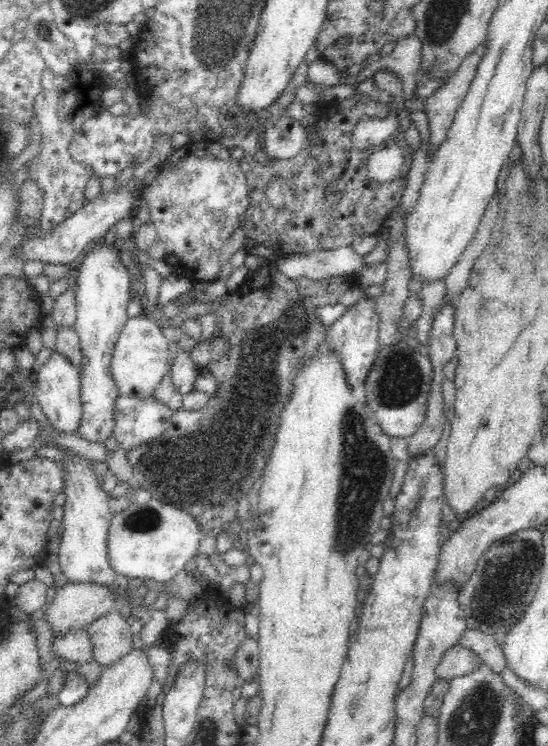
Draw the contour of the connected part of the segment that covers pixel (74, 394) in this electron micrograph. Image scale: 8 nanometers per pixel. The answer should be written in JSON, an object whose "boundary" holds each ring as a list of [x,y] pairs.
{"boundary":[[[53,351],[48,361],[40,366],[33,386],[35,398],[48,422],[56,432],[77,434],[82,416],[82,401],[80,398],[80,373],[66,357],[58,351]]]}

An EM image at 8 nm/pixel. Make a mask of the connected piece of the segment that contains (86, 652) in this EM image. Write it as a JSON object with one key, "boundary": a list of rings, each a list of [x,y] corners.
{"boundary":[[[84,629],[71,631],[64,635],[56,635],[51,650],[68,662],[92,662],[94,653],[90,636]]]}

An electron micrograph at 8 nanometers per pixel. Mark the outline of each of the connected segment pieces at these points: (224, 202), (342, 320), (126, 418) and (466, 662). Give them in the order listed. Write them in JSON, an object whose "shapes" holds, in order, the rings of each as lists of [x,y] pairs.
{"shapes":[[[[212,139],[189,142],[173,150],[159,168],[159,173],[141,192],[141,201],[148,206],[151,223],[157,230],[157,240],[165,244],[164,261],[171,271],[195,285],[205,285],[220,278],[220,248],[236,228],[242,226],[244,212],[250,204],[249,184],[241,162],[232,157],[231,146],[225,148]]],[[[367,295],[360,298],[353,306],[349,306],[344,314],[328,327],[324,347],[340,357],[346,381],[352,387],[363,386],[366,376],[373,366],[378,350],[379,326],[380,315],[376,311],[376,303]]],[[[119,395],[114,402],[114,432],[119,448],[126,451],[160,436],[171,423],[170,409],[156,397]]],[[[458,642],[442,655],[435,670],[436,677],[449,681],[466,676],[478,666],[478,662],[479,656]]]]}

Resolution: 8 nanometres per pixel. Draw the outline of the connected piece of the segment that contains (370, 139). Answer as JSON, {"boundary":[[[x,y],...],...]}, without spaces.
{"boundary":[[[388,114],[387,117],[362,117],[351,132],[352,143],[359,150],[365,150],[380,145],[397,132],[399,123],[397,114]]]}

